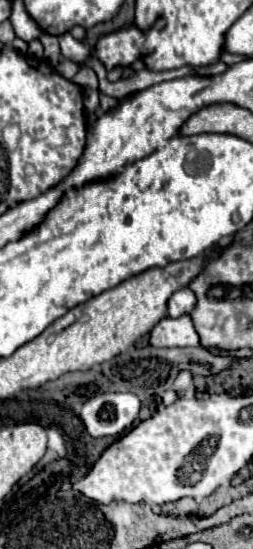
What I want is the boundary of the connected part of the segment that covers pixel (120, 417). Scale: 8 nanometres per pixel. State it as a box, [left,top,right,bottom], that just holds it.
[81,393,141,437]

